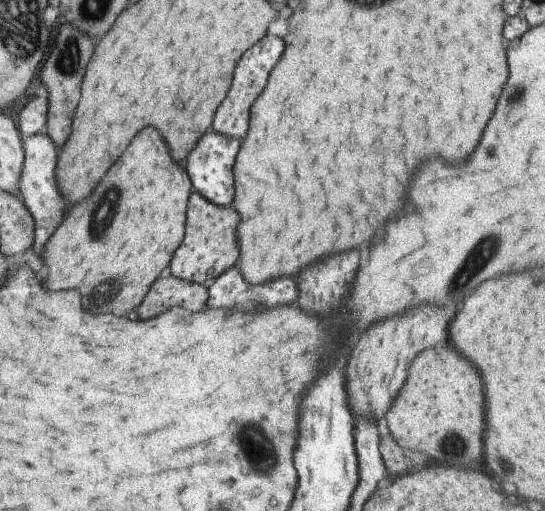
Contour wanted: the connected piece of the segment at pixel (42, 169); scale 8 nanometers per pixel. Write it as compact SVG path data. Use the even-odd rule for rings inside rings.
M44 131L25 137L20 143L22 144L23 159L20 177L18 177L18 191L20 191L20 198L34 221L33 250L34 255L40 258L46 241L50 239L52 233L66 215L66 203L64 203L60 191L56 189L56 179L54 179L58 147Z

